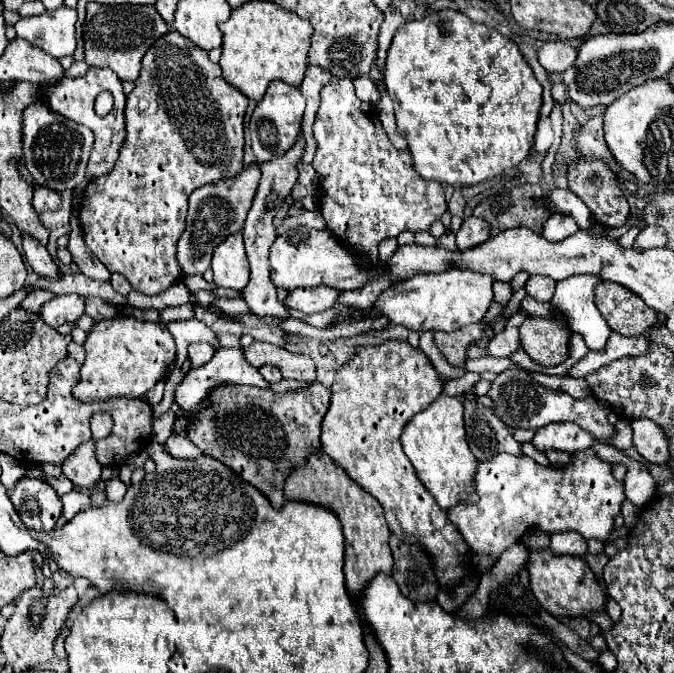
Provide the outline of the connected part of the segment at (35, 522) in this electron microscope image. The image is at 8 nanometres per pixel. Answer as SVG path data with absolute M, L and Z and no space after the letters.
M21 478L11 492L13 506L31 530L51 530L61 516L61 500L55 490L39 478Z

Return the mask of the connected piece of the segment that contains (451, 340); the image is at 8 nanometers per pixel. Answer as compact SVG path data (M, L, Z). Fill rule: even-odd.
M473 324L467 328L461 328L459 332L435 332L435 344L443 352L443 356L449 360L449 364L459 366L465 364L465 348L471 342L481 342L483 338L491 338L491 330L483 330L485 324Z

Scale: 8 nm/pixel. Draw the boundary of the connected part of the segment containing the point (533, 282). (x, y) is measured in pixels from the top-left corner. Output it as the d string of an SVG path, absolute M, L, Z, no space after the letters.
M531 276L525 284L527 294L539 302L550 302L555 293L555 287L556 281L545 276Z

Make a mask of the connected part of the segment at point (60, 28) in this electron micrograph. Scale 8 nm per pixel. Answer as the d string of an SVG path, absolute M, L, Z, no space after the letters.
M61 6L41 16L27 16L15 24L17 36L29 40L53 58L71 56L75 52L75 8Z

